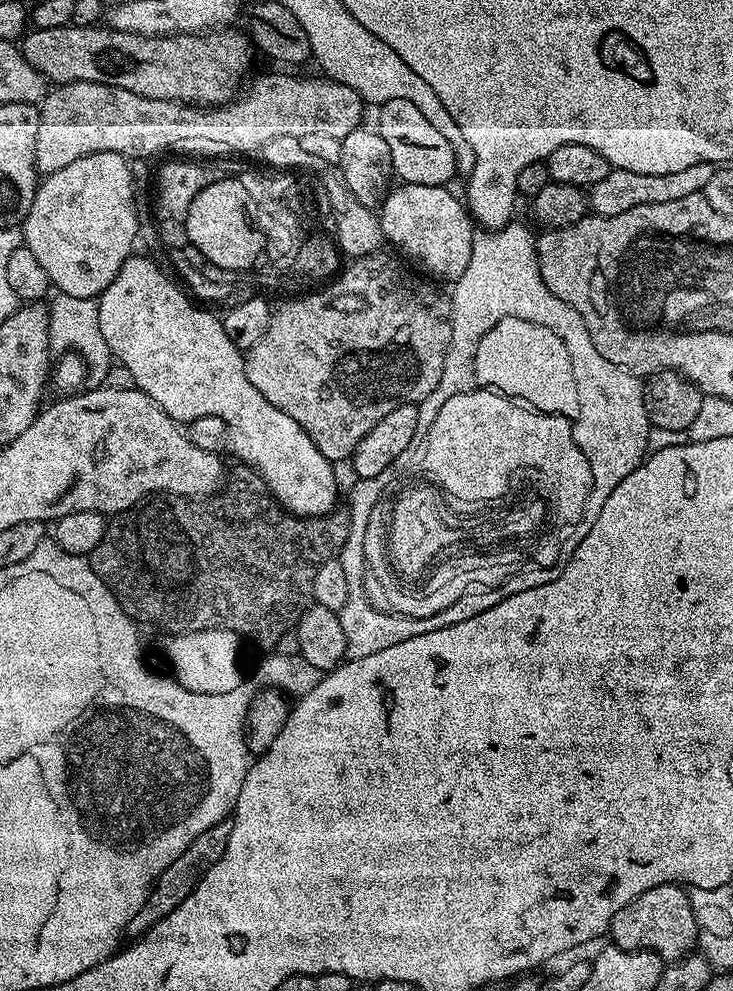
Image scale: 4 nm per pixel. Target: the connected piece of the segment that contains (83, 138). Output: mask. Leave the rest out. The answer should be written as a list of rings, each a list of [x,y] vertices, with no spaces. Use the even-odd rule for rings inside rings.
[[[276,72],[273,76],[260,76],[248,89],[226,104],[215,106],[197,106],[181,104],[178,100],[155,100],[130,94],[130,90],[115,88],[98,82],[74,82],[61,84],[49,91],[39,105],[38,142],[34,142],[34,158],[37,173],[49,176],[86,154],[117,152],[125,158],[132,156],[156,156],[167,148],[176,148],[179,144],[209,144],[212,148],[225,148],[228,152],[259,153],[270,142],[270,138],[298,138],[306,134],[330,134],[344,140],[351,131],[361,127],[365,101],[350,86],[336,80],[319,78],[307,80],[304,76],[283,76]]]

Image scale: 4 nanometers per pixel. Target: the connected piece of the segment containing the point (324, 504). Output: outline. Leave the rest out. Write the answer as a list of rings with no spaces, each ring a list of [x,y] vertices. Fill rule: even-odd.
[[[133,254],[118,270],[114,282],[98,297],[98,323],[111,355],[134,374],[134,382],[158,407],[177,422],[204,420],[213,416],[228,427],[228,444],[239,463],[251,466],[260,473],[272,496],[294,516],[327,516],[337,507],[336,472],[333,461],[327,460],[310,442],[310,436],[290,414],[282,414],[246,378],[245,353],[226,338],[223,319],[207,312],[184,297],[185,289],[175,284],[158,265],[144,256]]]

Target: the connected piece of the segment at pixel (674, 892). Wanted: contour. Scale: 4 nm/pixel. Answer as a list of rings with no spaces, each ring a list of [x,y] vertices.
[[[663,884],[646,890],[646,894],[638,894],[638,898],[634,898],[634,902],[626,902],[626,906],[622,906],[622,910],[618,910],[618,914],[614,914],[610,929],[611,936],[611,943],[617,948],[656,952],[665,962],[680,960],[689,955],[697,947],[697,926],[695,910],[692,909],[687,891],[679,884]]]

